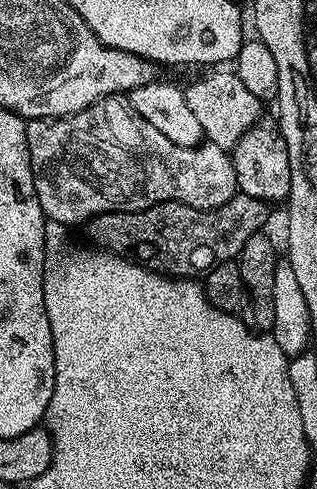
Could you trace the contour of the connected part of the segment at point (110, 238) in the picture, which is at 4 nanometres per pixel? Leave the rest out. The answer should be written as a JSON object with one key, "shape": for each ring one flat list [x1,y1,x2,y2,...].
{"shape":[[237,193,226,205,215,207,212,211,203,211,185,203,175,203,173,199,165,203,155,203,141,211,107,211,93,215,87,220,88,235,97,248,125,256,150,271,173,277,200,277,219,263,227,263,239,256,242,245,254,237,254,233,264,231,264,222,268,219,269,204,258,201,249,195]]}

